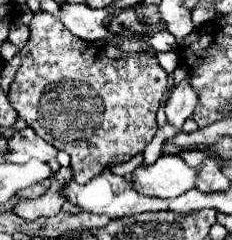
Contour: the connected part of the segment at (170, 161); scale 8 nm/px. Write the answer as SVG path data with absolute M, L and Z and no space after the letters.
M160 156L152 166L134 170L134 186L144 196L176 198L196 188L198 168L188 166L180 156Z

